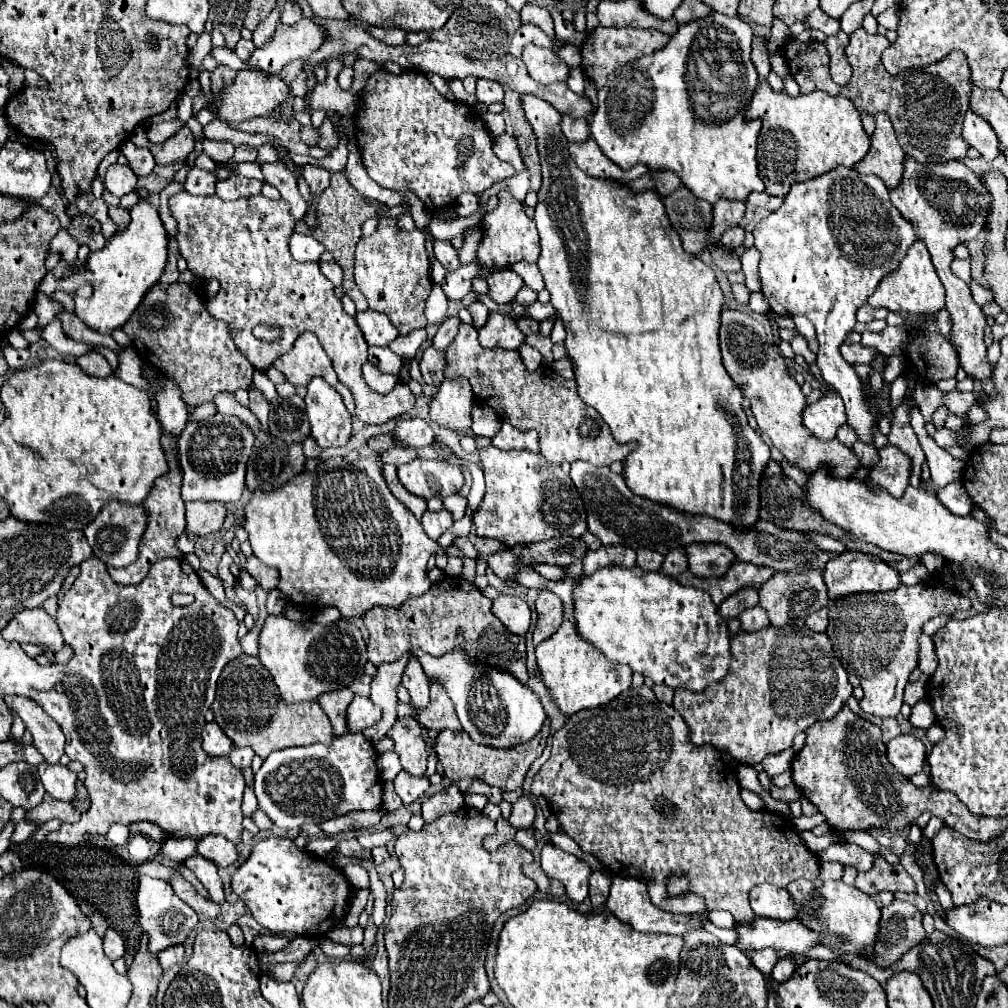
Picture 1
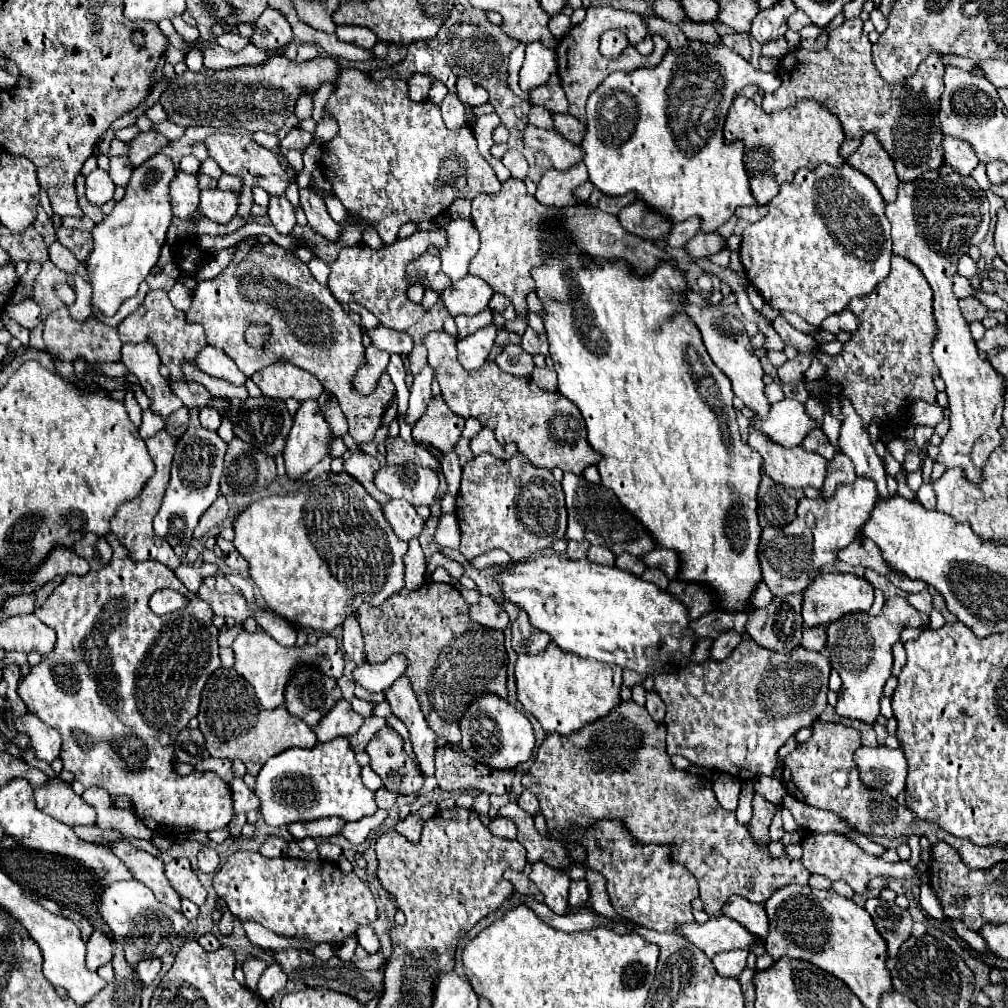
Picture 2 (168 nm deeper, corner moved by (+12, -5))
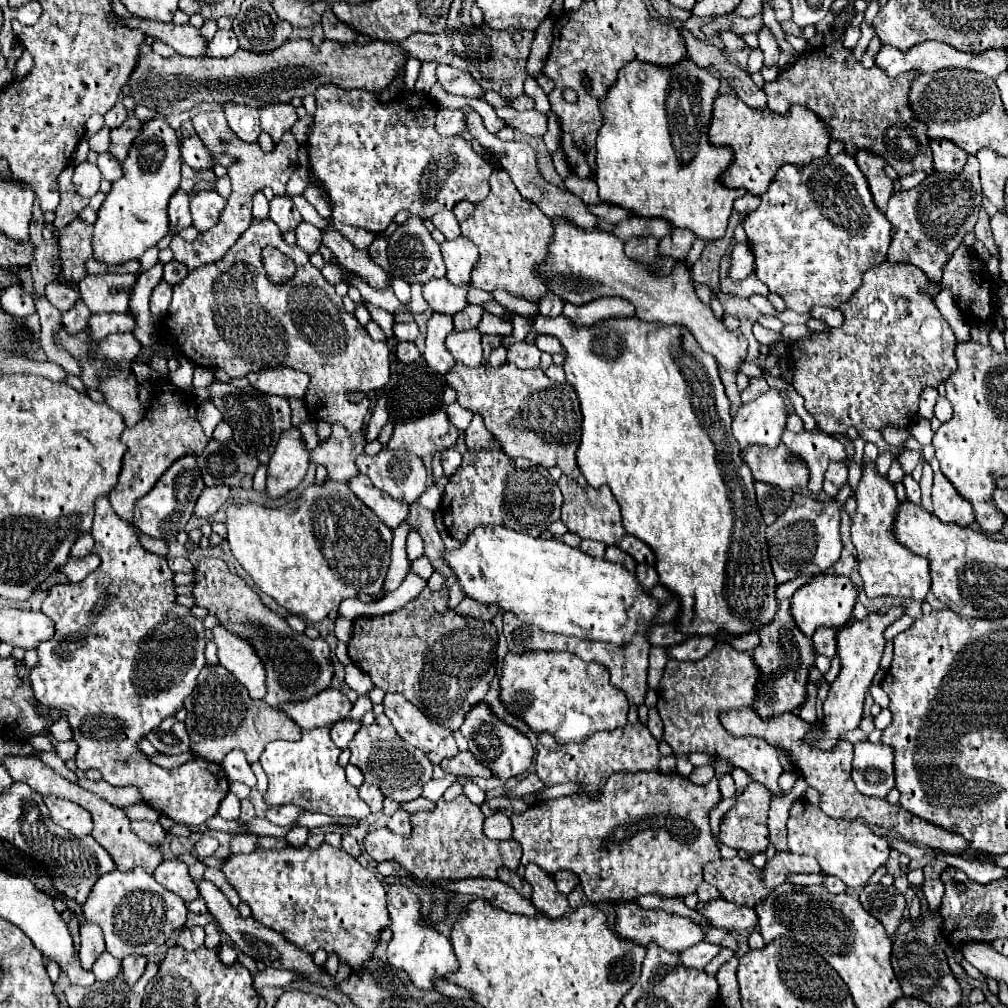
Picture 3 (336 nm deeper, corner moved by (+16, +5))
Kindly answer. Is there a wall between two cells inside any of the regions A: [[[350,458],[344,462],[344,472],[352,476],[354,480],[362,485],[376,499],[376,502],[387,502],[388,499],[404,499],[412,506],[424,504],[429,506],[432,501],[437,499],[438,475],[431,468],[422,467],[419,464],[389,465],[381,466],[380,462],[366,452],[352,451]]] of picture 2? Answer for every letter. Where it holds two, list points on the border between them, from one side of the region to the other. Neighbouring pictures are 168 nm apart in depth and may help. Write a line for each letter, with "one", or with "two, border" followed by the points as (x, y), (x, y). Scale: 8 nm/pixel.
A: two, border (381, 466), (374, 473), (372, 480), (389, 498)

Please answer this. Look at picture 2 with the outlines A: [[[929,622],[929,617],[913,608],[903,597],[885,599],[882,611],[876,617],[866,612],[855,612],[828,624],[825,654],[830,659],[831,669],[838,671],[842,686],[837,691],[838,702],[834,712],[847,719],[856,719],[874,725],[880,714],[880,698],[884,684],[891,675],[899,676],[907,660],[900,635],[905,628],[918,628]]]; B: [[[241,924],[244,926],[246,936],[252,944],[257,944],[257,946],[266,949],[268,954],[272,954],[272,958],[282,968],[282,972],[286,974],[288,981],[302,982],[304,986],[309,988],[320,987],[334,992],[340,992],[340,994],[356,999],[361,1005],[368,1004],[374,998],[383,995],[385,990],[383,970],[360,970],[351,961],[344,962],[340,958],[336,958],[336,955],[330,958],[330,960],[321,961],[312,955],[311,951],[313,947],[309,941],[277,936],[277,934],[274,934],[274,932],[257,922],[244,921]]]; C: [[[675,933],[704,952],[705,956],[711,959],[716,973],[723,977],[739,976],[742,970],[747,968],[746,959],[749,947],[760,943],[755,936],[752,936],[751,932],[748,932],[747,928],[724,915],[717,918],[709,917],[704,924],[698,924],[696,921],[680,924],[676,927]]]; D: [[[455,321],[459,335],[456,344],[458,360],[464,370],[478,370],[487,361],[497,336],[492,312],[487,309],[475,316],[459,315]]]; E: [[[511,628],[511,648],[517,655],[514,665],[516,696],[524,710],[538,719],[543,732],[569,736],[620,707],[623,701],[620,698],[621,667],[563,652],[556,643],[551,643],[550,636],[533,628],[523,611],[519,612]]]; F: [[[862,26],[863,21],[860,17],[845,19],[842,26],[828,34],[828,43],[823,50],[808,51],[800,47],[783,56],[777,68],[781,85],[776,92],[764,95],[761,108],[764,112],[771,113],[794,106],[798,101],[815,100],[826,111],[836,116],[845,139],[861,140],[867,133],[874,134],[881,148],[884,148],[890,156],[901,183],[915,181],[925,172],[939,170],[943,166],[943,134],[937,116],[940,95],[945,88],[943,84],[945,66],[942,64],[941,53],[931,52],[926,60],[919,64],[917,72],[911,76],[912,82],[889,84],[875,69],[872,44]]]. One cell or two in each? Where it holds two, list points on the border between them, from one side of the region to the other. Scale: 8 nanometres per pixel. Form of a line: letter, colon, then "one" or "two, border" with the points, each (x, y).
A: two, border (898, 640), (891, 647), (891, 674)
B: two, border (266, 949), (279, 949), (290, 946), (310, 951)
C: two, border (748, 949), (739, 947), (719, 951), (710, 958)
D: two, border (491, 323), (480, 327), (471, 334), (458, 338)
E: two, border (551, 643), (535, 654), (523, 653), (517, 655)
F: one

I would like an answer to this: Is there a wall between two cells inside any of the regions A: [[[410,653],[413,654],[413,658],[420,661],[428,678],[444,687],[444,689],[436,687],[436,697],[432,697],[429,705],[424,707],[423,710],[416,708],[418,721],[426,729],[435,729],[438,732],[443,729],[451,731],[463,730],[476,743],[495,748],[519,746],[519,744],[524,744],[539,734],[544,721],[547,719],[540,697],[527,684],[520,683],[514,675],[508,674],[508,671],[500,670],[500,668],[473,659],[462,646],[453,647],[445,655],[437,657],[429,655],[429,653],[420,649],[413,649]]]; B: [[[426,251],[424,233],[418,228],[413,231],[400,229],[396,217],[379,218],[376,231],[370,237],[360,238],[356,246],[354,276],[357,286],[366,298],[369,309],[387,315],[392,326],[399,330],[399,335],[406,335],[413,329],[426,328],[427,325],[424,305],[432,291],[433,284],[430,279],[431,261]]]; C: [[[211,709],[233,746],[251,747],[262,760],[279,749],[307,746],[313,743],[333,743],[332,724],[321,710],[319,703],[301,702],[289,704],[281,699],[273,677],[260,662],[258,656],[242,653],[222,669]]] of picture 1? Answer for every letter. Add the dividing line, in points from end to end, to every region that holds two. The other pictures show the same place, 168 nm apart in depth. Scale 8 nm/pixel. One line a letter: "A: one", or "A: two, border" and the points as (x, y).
A: two, border (444, 689), (454, 709), (463, 729)
B: one
C: one

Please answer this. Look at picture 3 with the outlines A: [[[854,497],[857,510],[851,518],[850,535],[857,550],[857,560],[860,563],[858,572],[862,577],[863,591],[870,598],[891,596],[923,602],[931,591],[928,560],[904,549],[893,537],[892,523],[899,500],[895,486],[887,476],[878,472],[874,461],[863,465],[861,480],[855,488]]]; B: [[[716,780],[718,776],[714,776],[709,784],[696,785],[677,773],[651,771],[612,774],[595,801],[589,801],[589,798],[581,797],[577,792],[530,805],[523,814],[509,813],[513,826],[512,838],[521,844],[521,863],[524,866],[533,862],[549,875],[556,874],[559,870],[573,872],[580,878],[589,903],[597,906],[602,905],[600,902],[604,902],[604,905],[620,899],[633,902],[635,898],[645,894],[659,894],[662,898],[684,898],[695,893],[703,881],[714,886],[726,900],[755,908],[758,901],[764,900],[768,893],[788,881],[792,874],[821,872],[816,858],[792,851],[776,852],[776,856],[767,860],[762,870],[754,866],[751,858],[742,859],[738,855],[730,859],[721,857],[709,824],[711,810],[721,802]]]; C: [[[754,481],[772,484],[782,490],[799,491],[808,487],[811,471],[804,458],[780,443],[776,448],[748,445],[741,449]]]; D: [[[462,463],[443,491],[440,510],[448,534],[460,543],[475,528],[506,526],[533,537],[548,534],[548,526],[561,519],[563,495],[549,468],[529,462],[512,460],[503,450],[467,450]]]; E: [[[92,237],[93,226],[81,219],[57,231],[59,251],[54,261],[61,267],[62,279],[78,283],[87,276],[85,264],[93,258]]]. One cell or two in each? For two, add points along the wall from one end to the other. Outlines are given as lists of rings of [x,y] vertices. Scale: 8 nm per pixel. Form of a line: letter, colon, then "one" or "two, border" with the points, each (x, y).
A: one
B: two, border (720, 857), (709, 861), (702, 868), (703, 880)
C: one
D: one
E: one

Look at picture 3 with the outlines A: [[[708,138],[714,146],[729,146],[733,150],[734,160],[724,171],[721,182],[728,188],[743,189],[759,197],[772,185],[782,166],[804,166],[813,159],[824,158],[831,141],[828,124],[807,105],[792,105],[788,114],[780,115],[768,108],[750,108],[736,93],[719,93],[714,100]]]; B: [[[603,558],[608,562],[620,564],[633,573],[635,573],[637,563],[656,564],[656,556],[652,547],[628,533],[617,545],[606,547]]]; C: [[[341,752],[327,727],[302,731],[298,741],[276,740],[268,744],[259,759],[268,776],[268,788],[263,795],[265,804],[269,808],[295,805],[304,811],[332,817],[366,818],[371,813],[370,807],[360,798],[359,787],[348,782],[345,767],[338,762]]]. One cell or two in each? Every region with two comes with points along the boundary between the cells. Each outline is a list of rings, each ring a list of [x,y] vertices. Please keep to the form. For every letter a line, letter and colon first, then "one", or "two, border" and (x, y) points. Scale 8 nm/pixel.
A: one
B: two, border (617, 544), (627, 553), (636, 563)
C: one

